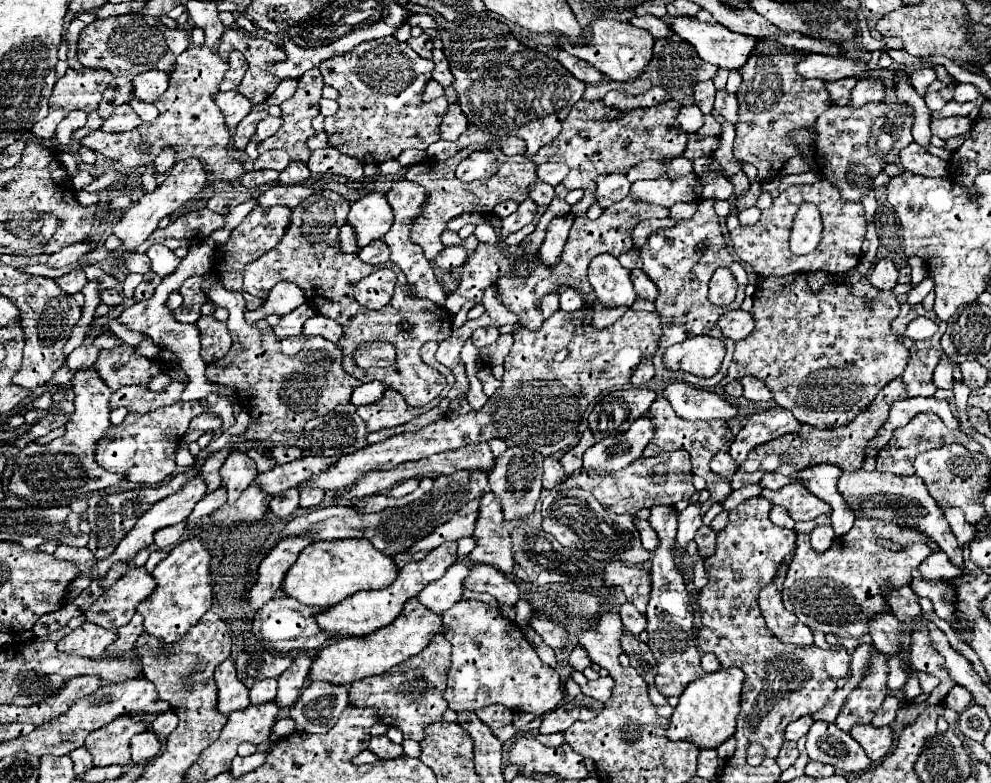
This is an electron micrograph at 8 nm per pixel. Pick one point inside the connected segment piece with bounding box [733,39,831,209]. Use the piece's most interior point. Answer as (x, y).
(773, 100)

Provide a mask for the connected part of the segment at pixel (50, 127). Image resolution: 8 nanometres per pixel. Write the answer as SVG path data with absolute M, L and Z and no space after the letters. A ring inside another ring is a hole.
M73 19L69 29L67 29L67 43L69 43L69 51L67 51L67 63L69 63L69 69L65 73L65 77L61 77L55 87L53 87L53 95L49 99L49 115L45 119L41 119L39 123L35 123L35 127L31 129L35 137L39 139L45 139L45 141L53 141L55 137L55 127L59 125L59 121L63 117L67 117L73 109L81 109L85 113L91 113L97 109L99 105L99 99L107 87L107 83L113 79L113 75L109 75L107 71L91 71L87 67L83 67L79 61L77 61L77 37L79 33L83 31L85 23L79 21L79 19Z

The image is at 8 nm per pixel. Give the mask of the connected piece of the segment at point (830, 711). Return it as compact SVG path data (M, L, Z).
M841 687L841 689L837 689L835 695L831 697L831 701L825 703L825 707L819 709L819 711L815 711L811 717L813 717L815 721L835 721L837 715L839 715L839 711L841 711L841 707L843 707L843 701L847 699L849 693L851 693L849 687Z

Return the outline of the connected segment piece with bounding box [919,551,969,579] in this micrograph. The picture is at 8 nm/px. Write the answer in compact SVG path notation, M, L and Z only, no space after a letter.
M937 551L933 555L929 555L921 565L919 565L919 573L923 575L923 579L953 579L957 575L965 575L969 573L959 571L957 567L951 565L951 561L947 559L947 555L943 555L943 551Z

